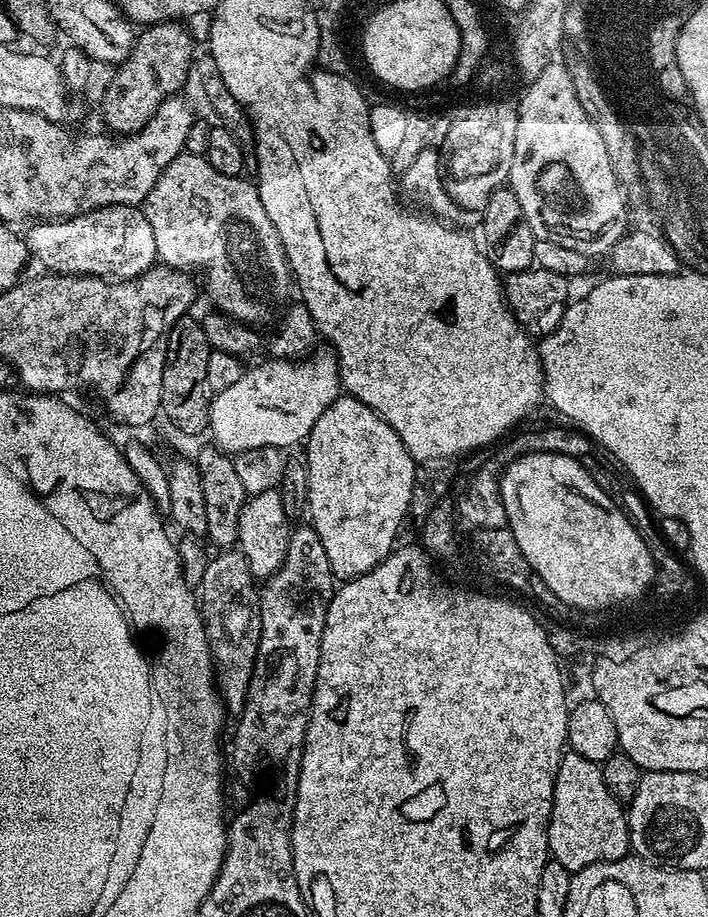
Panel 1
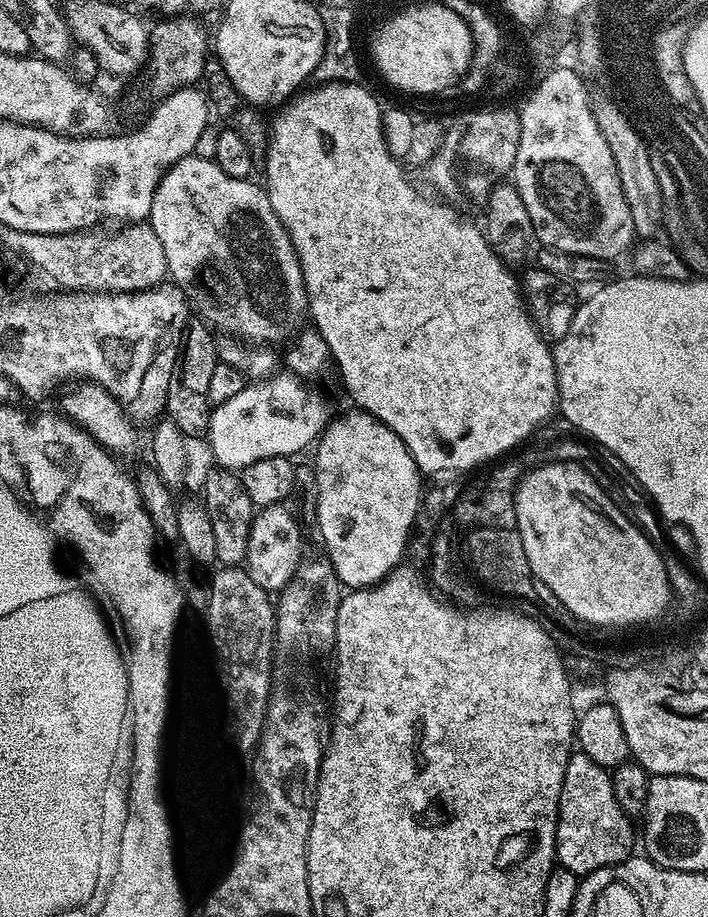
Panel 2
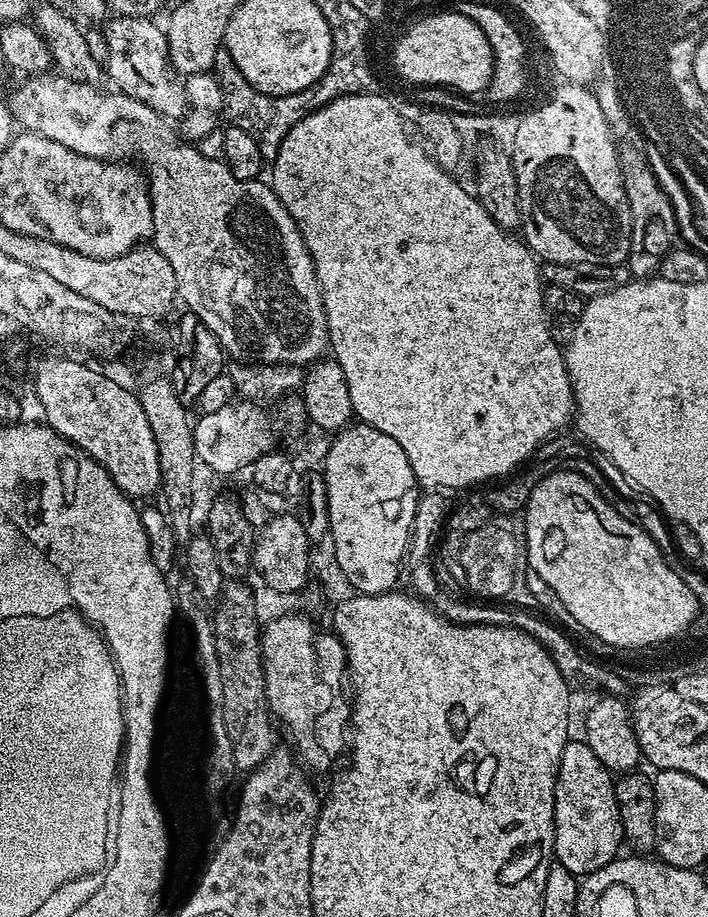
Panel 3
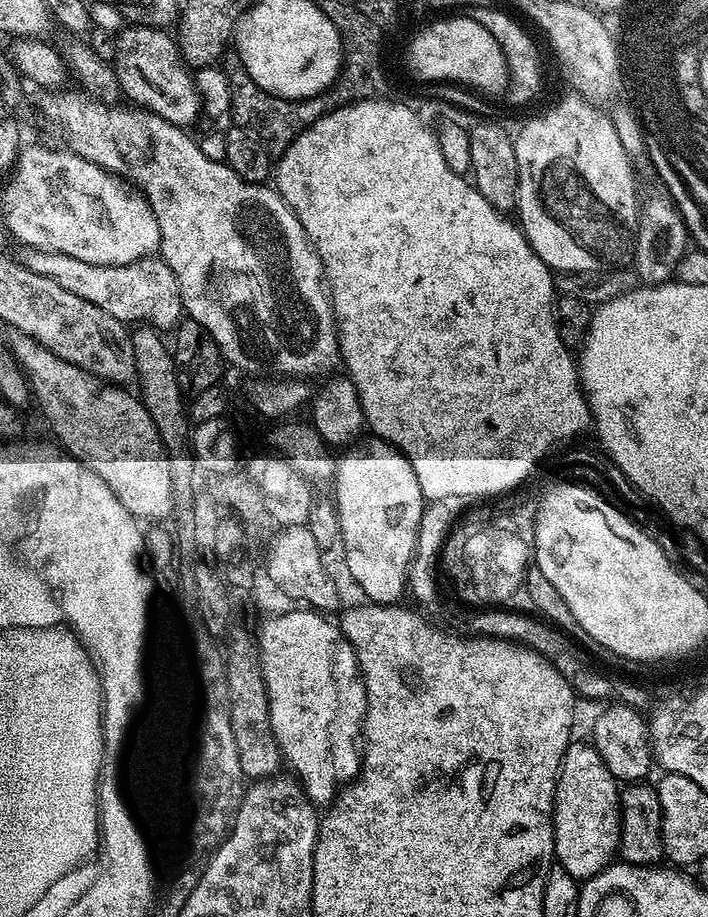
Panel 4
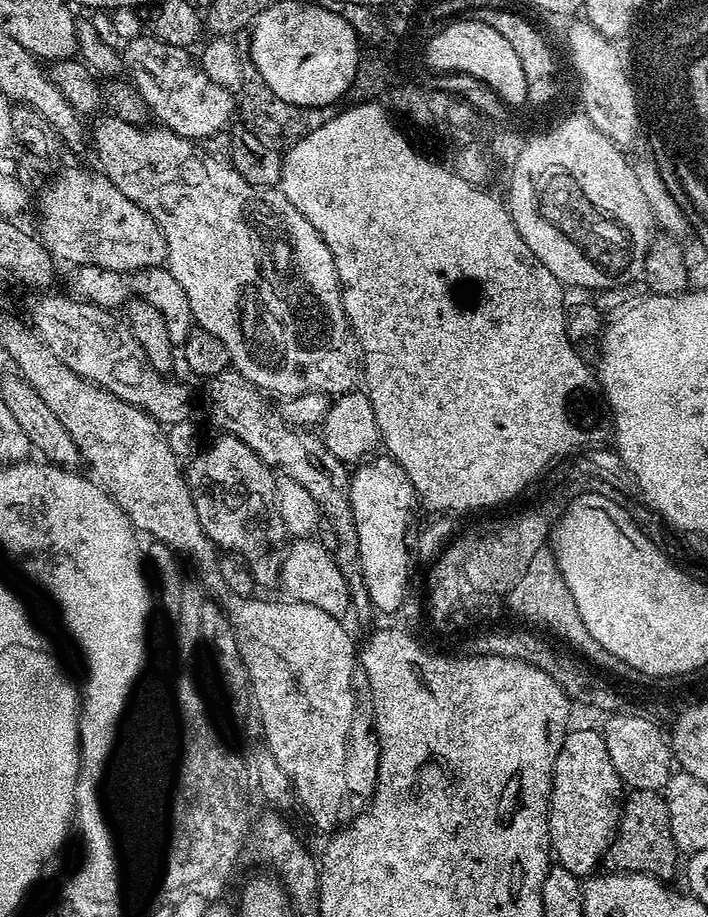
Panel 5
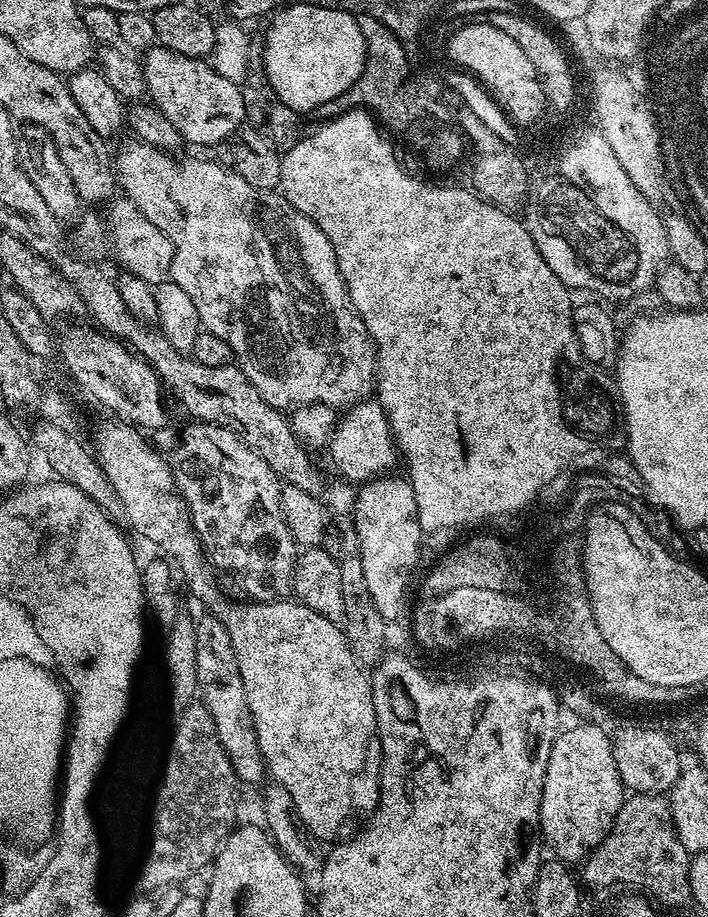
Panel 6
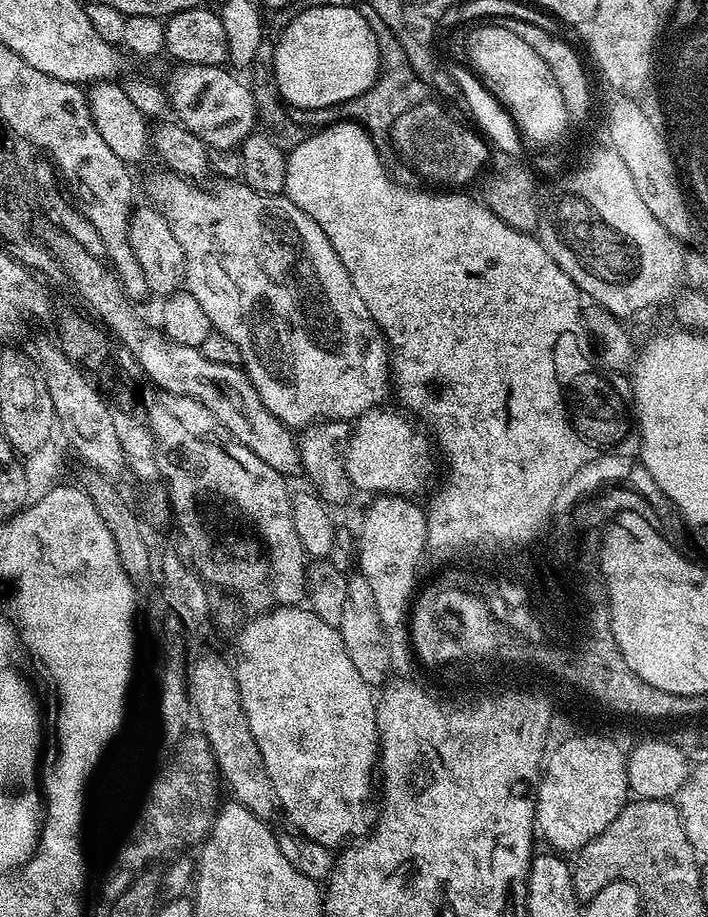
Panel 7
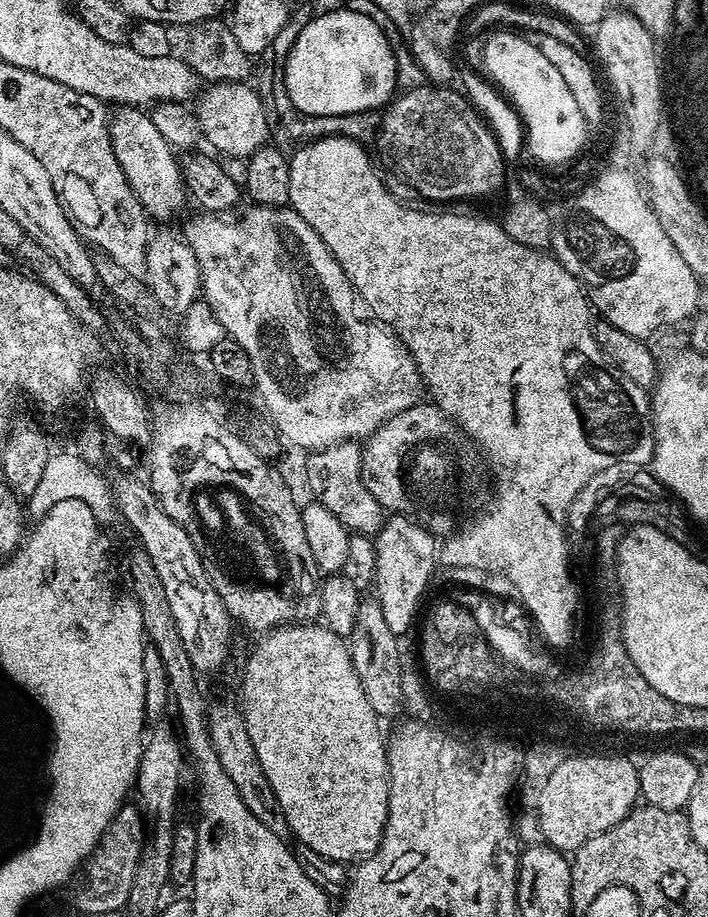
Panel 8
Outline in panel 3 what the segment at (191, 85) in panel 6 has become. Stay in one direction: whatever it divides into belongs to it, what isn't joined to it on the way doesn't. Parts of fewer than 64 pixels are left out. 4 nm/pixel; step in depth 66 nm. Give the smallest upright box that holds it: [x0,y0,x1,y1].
[103,16,188,117]

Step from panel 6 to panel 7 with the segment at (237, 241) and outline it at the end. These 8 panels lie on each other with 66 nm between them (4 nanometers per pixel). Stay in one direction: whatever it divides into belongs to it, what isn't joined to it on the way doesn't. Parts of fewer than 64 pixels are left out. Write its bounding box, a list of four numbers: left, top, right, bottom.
[148,170,390,430]

